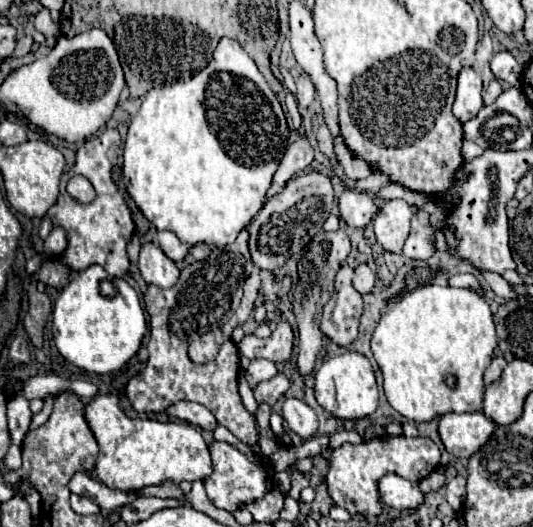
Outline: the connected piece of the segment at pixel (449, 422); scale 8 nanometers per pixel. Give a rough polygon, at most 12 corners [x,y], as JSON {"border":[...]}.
{"border":[[483,412],[445,414],[439,436],[457,458],[473,456],[495,424]]}

